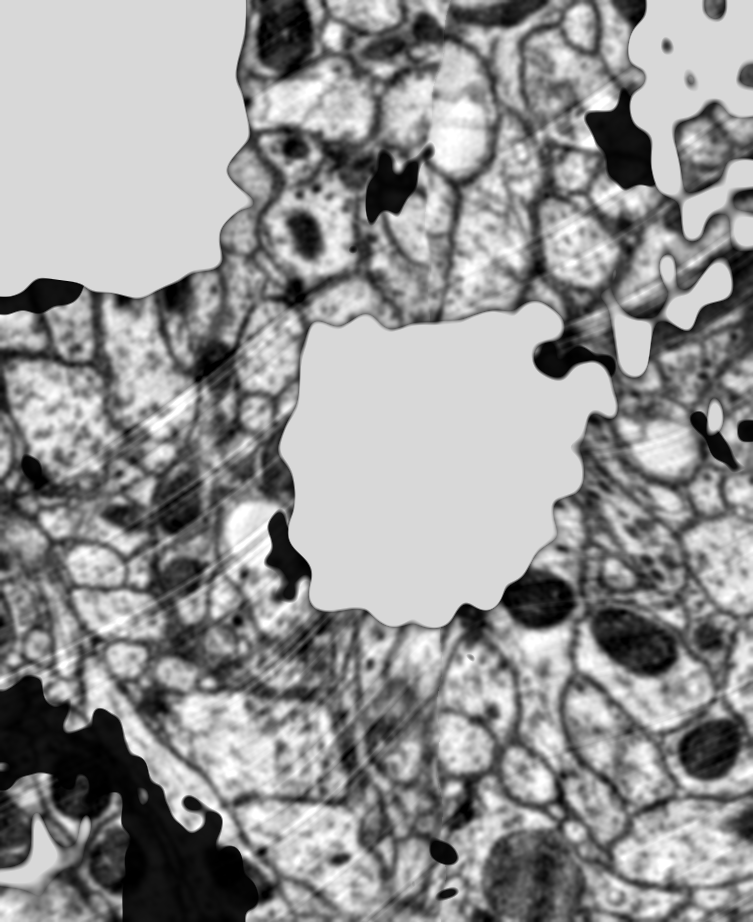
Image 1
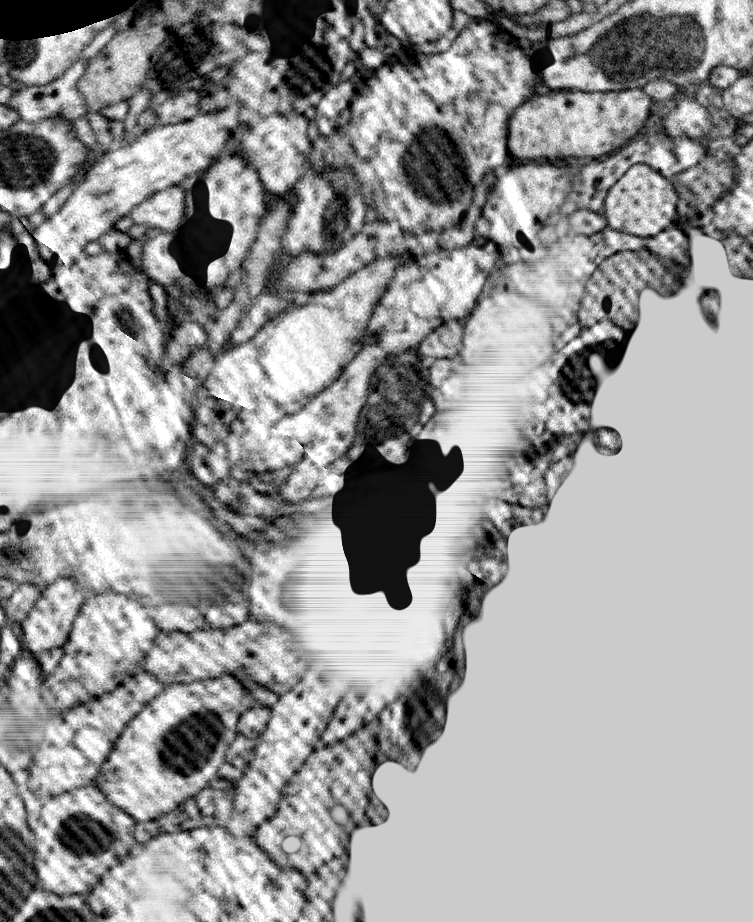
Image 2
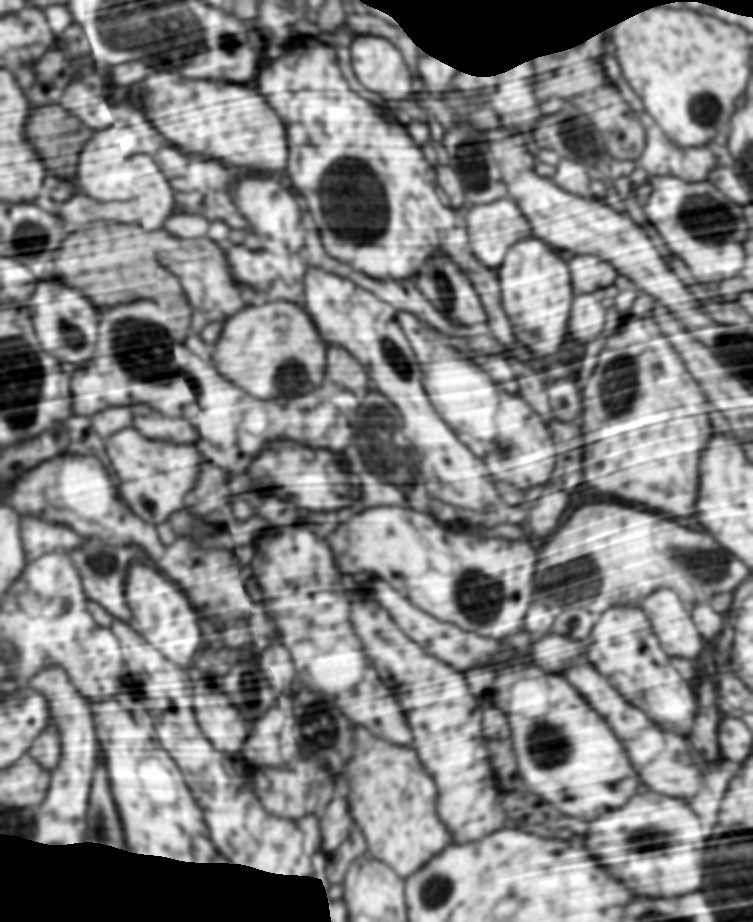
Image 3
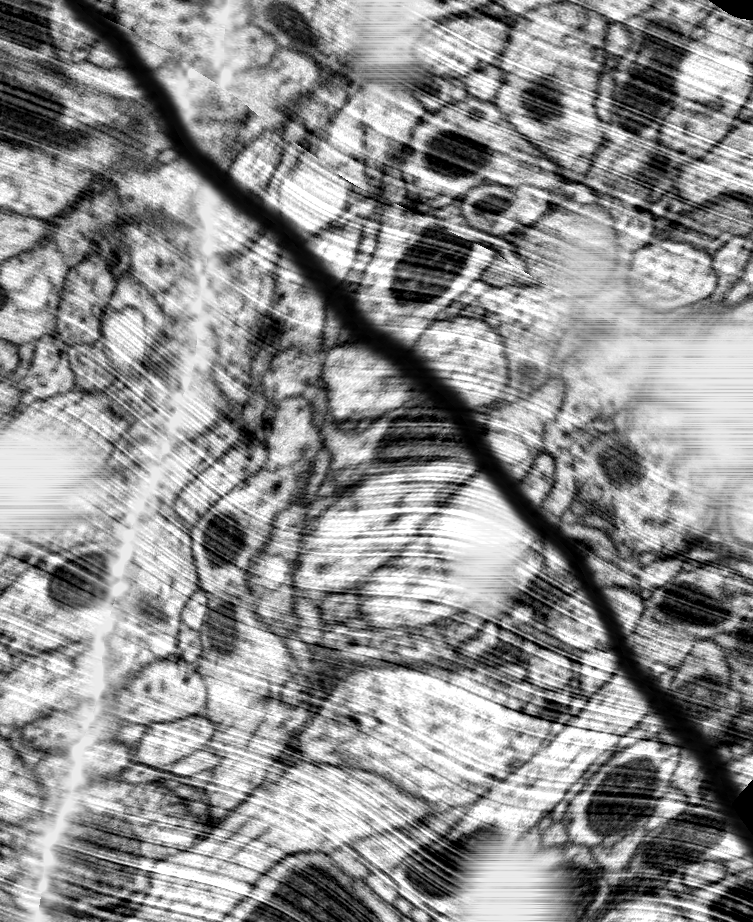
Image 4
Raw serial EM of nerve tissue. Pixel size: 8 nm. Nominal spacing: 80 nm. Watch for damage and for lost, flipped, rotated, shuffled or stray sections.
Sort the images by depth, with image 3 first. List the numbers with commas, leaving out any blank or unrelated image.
3, 2, 4, 1

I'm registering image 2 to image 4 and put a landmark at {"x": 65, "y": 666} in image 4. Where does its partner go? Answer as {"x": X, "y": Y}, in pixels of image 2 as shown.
{"x": 91, "y": 738}

